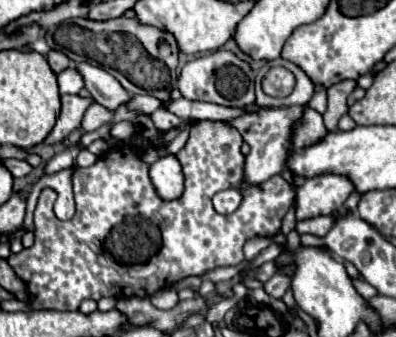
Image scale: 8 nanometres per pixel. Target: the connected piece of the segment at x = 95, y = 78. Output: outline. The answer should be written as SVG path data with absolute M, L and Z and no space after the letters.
M86 61L74 63L74 67L76 67L76 71L80 71L80 75L84 79L84 87L88 89L90 97L96 103L104 105L110 111L116 111L120 105L130 103L132 93L128 93L120 85L120 81L116 77L112 77L108 71L104 71L102 67L90 65Z

